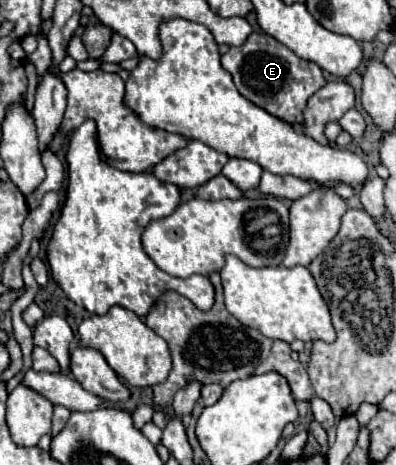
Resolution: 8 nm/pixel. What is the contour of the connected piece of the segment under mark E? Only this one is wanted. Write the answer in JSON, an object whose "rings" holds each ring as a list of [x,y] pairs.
{"rings":[[[252,34],[240,48],[228,50],[228,54],[222,56],[222,66],[232,74],[234,84],[244,98],[290,126],[304,122],[302,112],[308,98],[326,84],[318,64],[298,58],[290,48],[268,34]]]}

